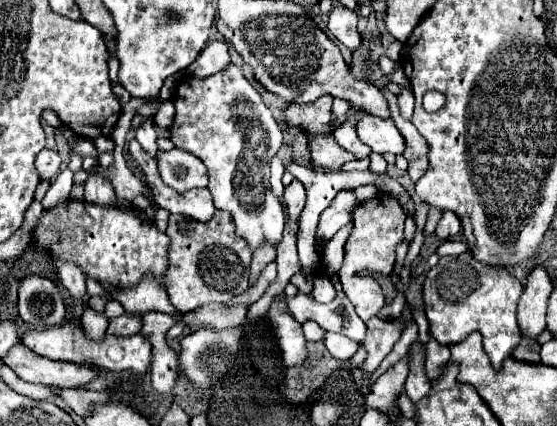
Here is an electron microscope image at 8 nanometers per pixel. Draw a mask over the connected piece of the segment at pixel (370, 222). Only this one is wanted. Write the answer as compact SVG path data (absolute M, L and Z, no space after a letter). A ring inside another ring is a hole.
M377 195L375 199L357 207L353 211L355 225L345 245L345 261L341 267L341 277L351 275L351 273L363 273L363 271L375 271L375 273L389 275L395 265L395 247L403 239L405 219L407 215L401 209L401 203L391 195L387 195L387 203L385 203L385 195Z

